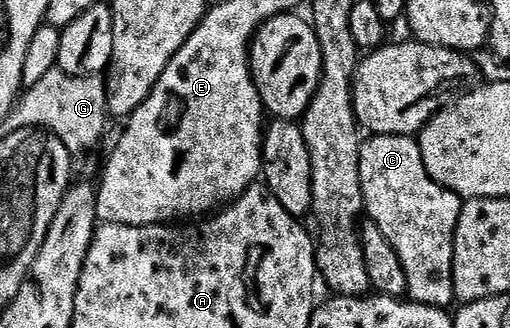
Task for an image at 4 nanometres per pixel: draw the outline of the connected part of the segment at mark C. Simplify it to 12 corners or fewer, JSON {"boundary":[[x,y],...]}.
{"boundary":[[365,138],[367,214],[411,298],[457,302],[462,208],[419,138]]}

